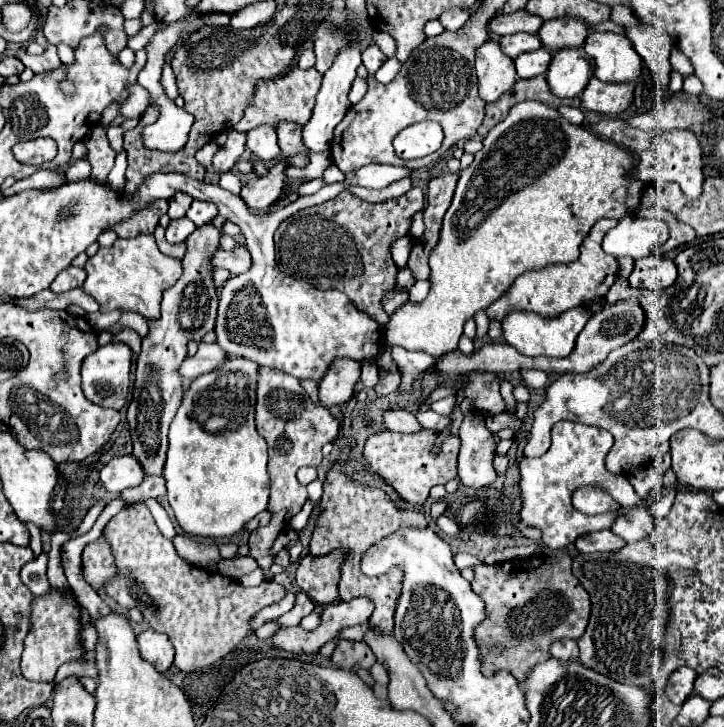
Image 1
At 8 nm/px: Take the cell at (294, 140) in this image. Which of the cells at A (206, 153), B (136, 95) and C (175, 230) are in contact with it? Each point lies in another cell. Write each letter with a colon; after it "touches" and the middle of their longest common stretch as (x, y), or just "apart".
A: apart
B: apart
C: apart

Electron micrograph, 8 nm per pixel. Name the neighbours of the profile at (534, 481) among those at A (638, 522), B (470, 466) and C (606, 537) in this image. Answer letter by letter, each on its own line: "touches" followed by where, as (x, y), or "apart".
A: touches (632, 506)
B: apart
C: touches (592, 531)

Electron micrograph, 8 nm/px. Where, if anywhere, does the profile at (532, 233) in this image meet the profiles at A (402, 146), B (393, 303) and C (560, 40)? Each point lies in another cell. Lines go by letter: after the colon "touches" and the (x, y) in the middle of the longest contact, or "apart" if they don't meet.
A: apart
B: touches (398, 307)
C: apart

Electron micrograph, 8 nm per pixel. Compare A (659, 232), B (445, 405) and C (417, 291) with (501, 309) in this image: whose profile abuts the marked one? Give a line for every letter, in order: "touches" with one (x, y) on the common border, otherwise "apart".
A: touches (602, 240)
B: apart
C: apart

